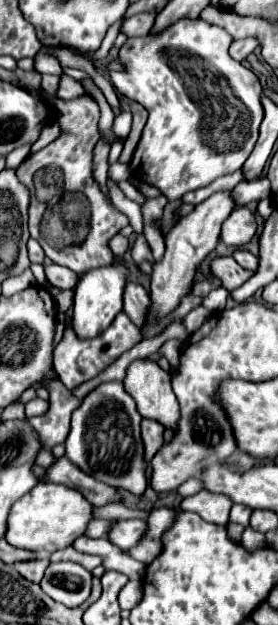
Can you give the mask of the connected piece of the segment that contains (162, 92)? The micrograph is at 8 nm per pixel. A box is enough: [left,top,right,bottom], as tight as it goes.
[110,19,262,199]

